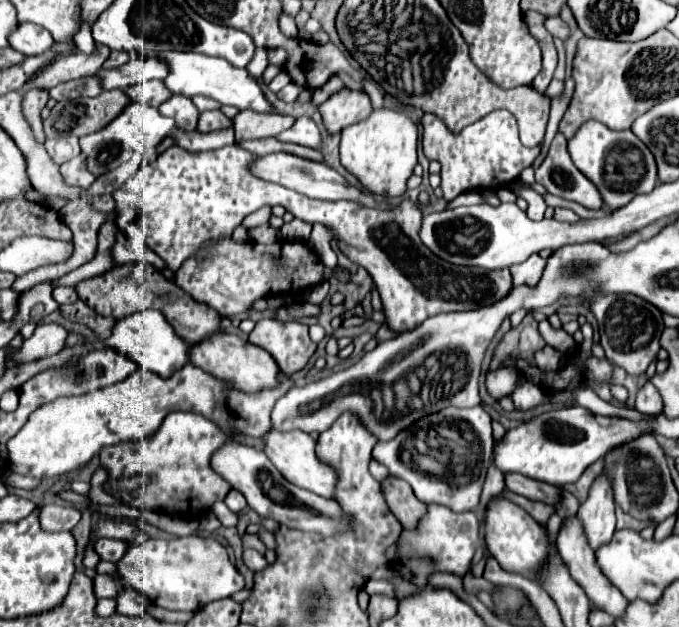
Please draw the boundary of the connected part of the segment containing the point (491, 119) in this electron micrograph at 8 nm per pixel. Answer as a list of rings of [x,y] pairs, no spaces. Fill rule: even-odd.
[[[496,110],[489,113],[486,117],[477,121],[475,125],[468,125],[466,129],[462,129],[462,133],[454,135],[446,129],[446,125],[436,117],[426,113],[422,117],[422,151],[426,155],[428,161],[440,161],[442,165],[442,191],[444,191],[444,199],[452,201],[454,197],[458,197],[460,193],[468,191],[468,189],[476,189],[476,187],[500,187],[504,183],[512,183],[518,179],[520,171],[528,165],[534,163],[534,159],[538,157],[540,149],[524,149],[520,143],[518,126],[515,117],[507,110]]]

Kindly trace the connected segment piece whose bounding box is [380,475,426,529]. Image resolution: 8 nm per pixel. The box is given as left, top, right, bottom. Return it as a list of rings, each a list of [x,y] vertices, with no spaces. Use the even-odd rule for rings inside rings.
[[[388,475],[382,483],[384,499],[390,507],[390,511],[396,515],[396,519],[402,523],[404,529],[416,527],[418,519],[424,515],[426,505],[416,499],[414,491],[408,487],[408,483],[400,477]]]

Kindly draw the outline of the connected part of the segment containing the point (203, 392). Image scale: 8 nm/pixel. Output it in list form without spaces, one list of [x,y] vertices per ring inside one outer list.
[[[192,363],[178,369],[168,379],[162,379],[152,371],[138,367],[122,383],[78,397],[62,397],[32,411],[24,427],[8,441],[10,469],[14,473],[30,475],[36,479],[58,477],[70,469],[88,463],[106,445],[138,441],[146,435],[152,435],[160,427],[164,417],[176,409],[204,415],[206,419],[216,423],[228,437],[262,437],[272,427],[270,413],[274,403],[292,385],[292,377],[282,373],[274,389],[246,393],[232,387],[228,381],[210,375],[200,367],[194,367]]]

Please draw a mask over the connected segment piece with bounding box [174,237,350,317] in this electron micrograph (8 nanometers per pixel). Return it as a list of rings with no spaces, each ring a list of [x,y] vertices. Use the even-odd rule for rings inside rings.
[[[224,237],[218,241],[206,241],[198,255],[186,259],[182,267],[174,273],[174,283],[194,297],[198,303],[204,303],[216,309],[222,317],[242,315],[252,309],[254,301],[276,295],[308,289],[316,283],[328,281],[336,277],[342,283],[350,281],[350,271],[342,267],[326,267],[320,257],[302,241],[276,241],[272,245],[258,245],[258,243],[236,243],[232,237]]]

